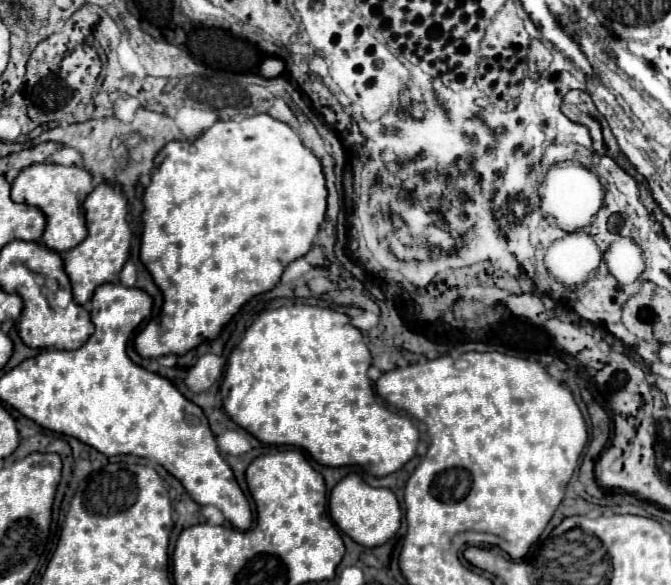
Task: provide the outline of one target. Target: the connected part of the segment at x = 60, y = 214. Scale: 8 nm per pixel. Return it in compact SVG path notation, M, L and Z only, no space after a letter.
M43 162L43 164L33 164L21 170L21 174L15 178L13 188L11 188L11 198L15 202L31 204L37 206L45 212L47 216L47 228L45 236L41 238L41 244L63 254L77 244L81 244L87 236L87 226L85 226L85 216L83 216L83 202L93 190L93 176L81 168L81 166L61 166L53 162Z

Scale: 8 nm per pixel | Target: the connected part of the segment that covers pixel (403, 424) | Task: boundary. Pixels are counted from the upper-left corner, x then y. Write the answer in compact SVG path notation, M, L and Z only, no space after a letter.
M293 304L293 306L283 306L283 308L277 308L277 310L269 310L269 312L263 312L249 326L249 330L243 336L243 340L233 350L233 354L229 356L227 372L225 372L225 378L223 378L223 384L221 384L223 408L231 416L231 420L235 424L239 424L241 428L245 428L247 432L251 432L257 440L261 440L265 444L299 446L299 448L305 448L317 462L321 462L325 466L333 466L333 468L337 468L337 466L361 466L369 476L383 478L383 476L393 474L399 468L403 468L415 456L417 446L419 446L419 430L417 430L417 426L407 416L393 414L391 410L387 410L387 408L383 408L383 406L379 406L375 402L375 392L373 392L371 380L367 376L369 366L371 366L371 352L367 348L367 342L365 342L361 330L351 324L351 318L347 314L331 310L331 308L309 306L309 304Z

